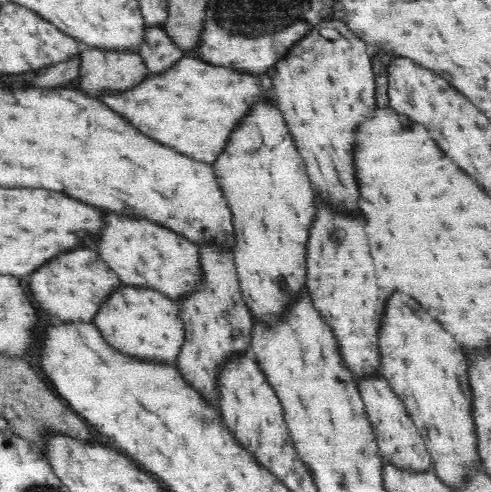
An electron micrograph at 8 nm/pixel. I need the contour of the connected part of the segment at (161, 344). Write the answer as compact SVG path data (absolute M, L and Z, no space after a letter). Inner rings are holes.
M124 288L120 296L108 300L100 316L96 316L94 326L104 342L118 354L162 366L174 366L186 342L186 326L180 316L180 306L172 304L172 300L164 300L164 296L156 296L156 292L140 292L134 288Z

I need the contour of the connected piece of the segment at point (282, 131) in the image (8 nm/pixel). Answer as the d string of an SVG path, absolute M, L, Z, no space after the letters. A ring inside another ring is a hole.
M256 108L256 112L252 112L252 116L244 120L240 132L232 136L232 144L216 160L216 176L236 216L238 244L234 250L234 264L238 266L244 304L248 306L256 326L264 328L266 332L274 330L280 322L286 320L286 314L306 292L308 242L310 242L310 230L318 214L316 190L312 188L306 176L306 166L298 154L298 148L294 146L294 140L290 136L286 120L282 118L282 112L270 108Z

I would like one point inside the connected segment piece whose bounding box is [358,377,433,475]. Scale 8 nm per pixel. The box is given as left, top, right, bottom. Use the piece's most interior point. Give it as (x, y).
(400, 443)

